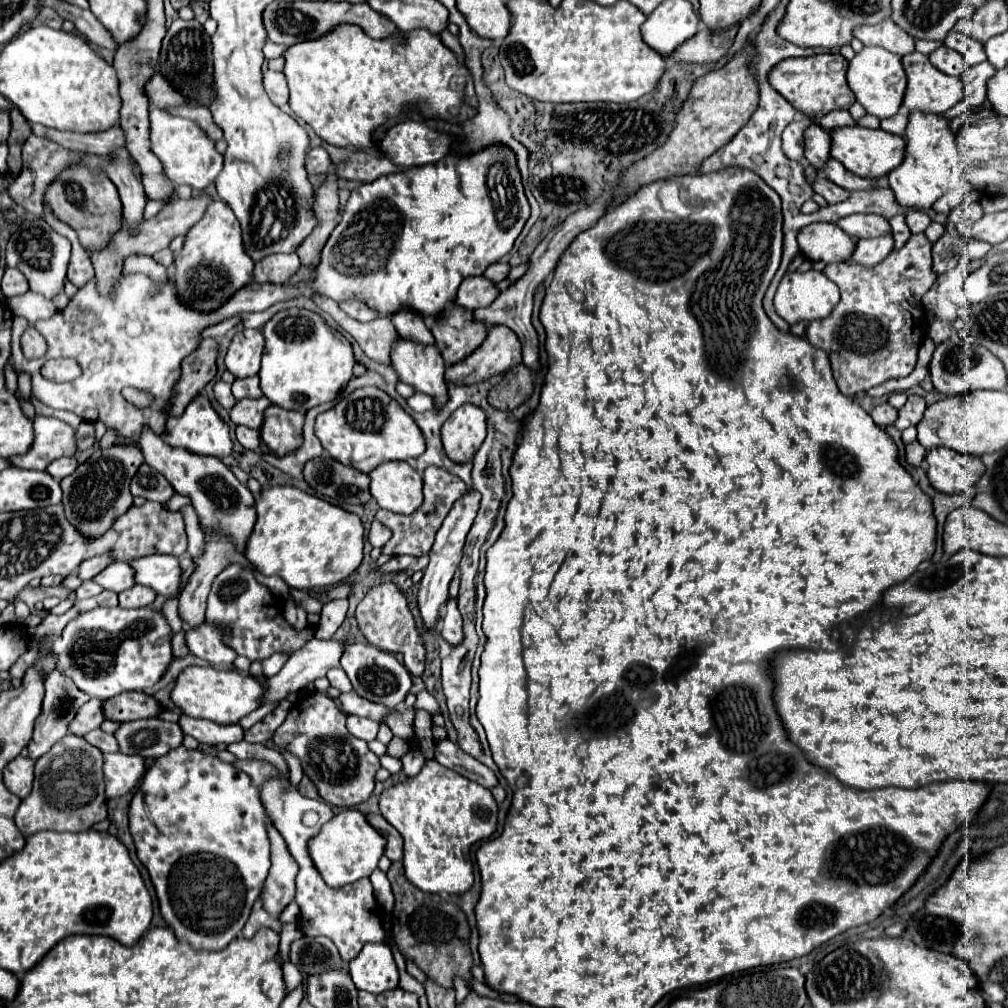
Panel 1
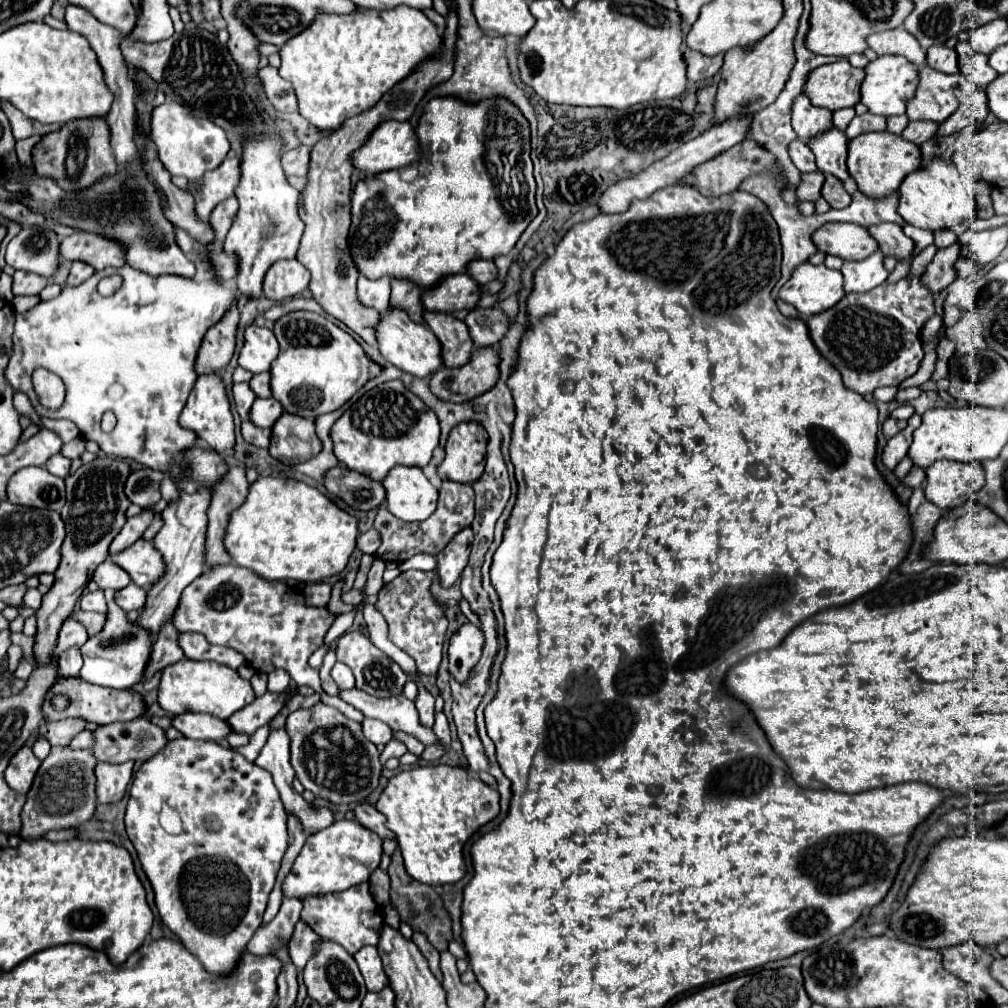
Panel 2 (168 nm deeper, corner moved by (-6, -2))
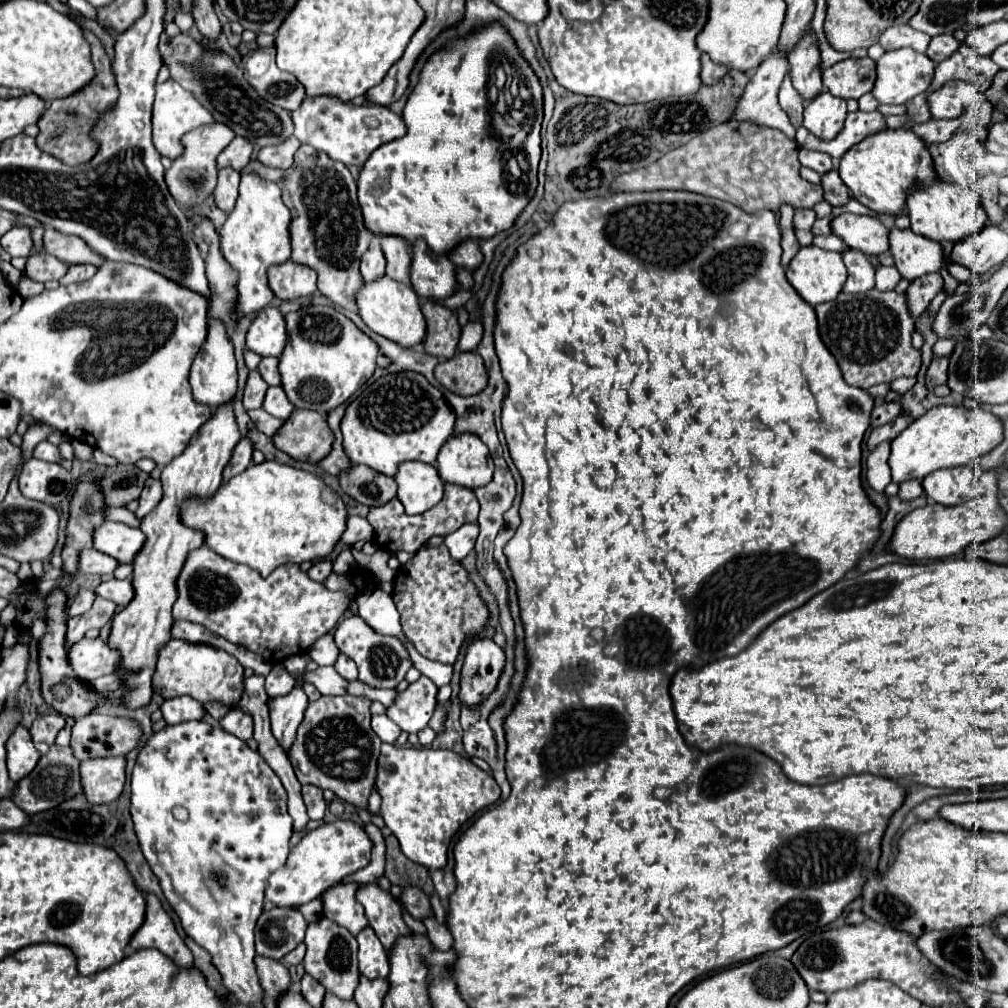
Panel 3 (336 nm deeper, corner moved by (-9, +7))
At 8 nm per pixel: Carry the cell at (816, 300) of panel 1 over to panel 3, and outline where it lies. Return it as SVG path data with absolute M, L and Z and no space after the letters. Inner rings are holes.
M810 245L810 247L800 247L800 251L794 255L794 259L790 261L790 265L786 269L786 277L788 277L790 285L796 289L796 293L806 303L818 305L818 303L834 301L834 297L838 297L838 293L842 291L848 275L846 275L846 267L842 263L842 253L826 251L816 245Z

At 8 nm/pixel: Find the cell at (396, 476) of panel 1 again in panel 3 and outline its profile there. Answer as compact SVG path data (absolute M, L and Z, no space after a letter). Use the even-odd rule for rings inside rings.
M402 463L396 473L398 499L408 515L418 515L432 509L444 495L444 483L434 465Z

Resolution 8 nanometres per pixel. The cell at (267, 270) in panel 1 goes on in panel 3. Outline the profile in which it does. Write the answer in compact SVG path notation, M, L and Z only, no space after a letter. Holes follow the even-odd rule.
M286 261L268 269L268 283L278 299L290 301L316 291L316 271L294 261Z

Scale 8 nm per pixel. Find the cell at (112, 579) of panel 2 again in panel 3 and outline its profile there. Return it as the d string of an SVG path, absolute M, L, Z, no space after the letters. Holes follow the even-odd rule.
M82 549L78 555L78 573L86 575L104 575L112 573L116 569L118 561L110 555L98 553L96 549Z

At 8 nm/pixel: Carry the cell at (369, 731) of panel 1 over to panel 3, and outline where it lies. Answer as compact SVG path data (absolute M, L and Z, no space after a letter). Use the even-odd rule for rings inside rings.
M374 715L372 729L384 743L396 743L396 739L400 737L398 725L394 725L394 721L390 721L386 715Z

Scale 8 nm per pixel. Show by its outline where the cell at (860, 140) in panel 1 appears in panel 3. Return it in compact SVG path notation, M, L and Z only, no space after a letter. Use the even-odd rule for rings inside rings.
M886 129L866 137L840 159L838 173L856 201L890 217L900 217L904 213L906 199L914 189L928 187L936 181L932 157L924 141L918 141L910 129Z

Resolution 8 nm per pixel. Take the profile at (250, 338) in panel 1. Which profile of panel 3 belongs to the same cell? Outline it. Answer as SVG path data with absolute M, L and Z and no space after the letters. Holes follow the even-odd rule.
M264 307L246 335L246 349L262 357L280 357L286 347L286 321L278 307Z

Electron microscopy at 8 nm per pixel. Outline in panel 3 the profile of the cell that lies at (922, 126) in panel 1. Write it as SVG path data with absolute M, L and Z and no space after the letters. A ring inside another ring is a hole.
M936 181L934 185L926 189L918 189L908 197L908 217L910 217L910 229L916 235L928 237L932 241L962 241L970 237L972 233L978 233L986 227L986 211L978 199L978 195L966 187Z

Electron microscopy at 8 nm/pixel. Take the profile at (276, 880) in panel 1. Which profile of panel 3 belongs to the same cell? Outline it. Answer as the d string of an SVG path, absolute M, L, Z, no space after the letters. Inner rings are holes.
M274 907L264 911L256 923L256 953L282 961L286 953L304 941L306 925L298 909Z

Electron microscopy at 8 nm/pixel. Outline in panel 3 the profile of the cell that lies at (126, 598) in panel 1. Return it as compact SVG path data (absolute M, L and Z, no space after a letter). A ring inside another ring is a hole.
M110 579L110 581L102 581L96 587L96 595L114 601L118 607L126 607L128 601L132 601L134 597L134 589L130 579Z

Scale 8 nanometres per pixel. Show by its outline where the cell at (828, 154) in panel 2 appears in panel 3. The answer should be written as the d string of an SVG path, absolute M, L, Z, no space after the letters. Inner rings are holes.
M830 91L820 93L804 105L804 127L820 139L834 139L846 119L846 101L834 97Z

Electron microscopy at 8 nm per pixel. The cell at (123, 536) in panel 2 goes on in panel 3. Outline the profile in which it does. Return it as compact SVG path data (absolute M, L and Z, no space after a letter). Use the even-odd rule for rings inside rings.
M148 477L146 485L144 485L144 491L140 495L140 507L136 511L136 517L140 519L146 513L150 513L158 505L160 497L162 497L162 485L160 485L160 481L154 479L154 477Z

